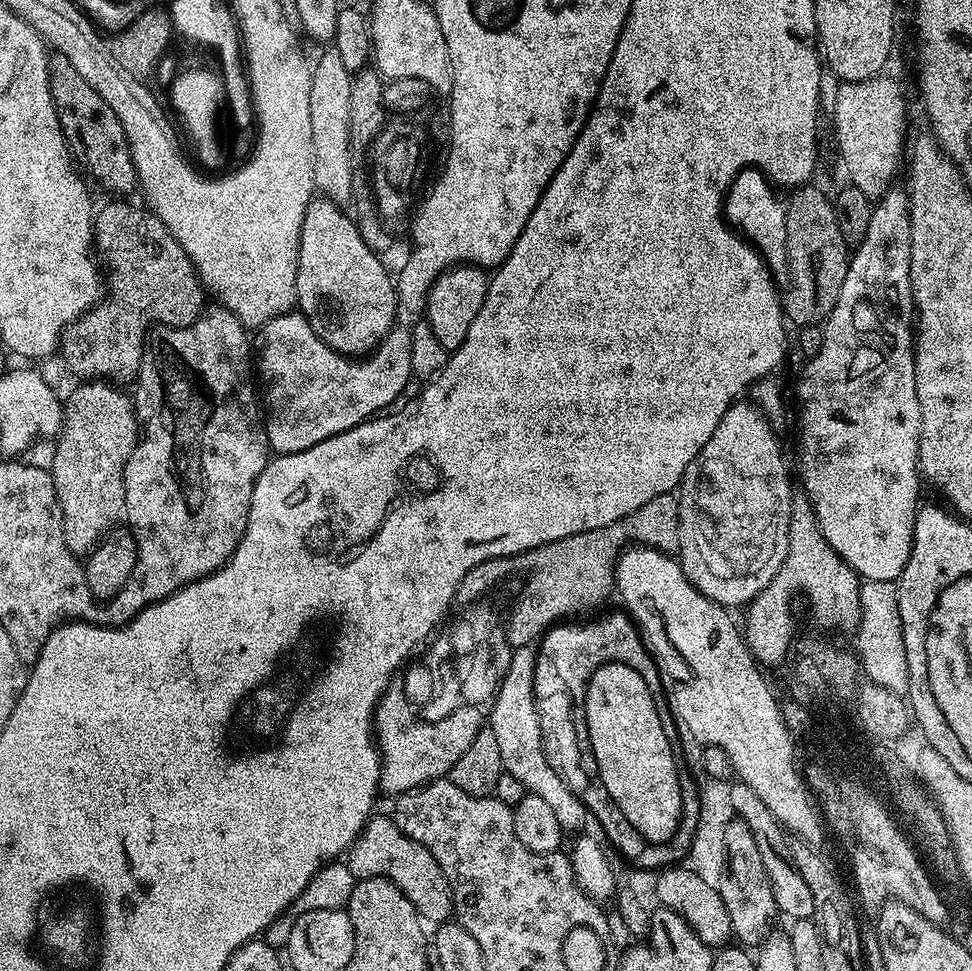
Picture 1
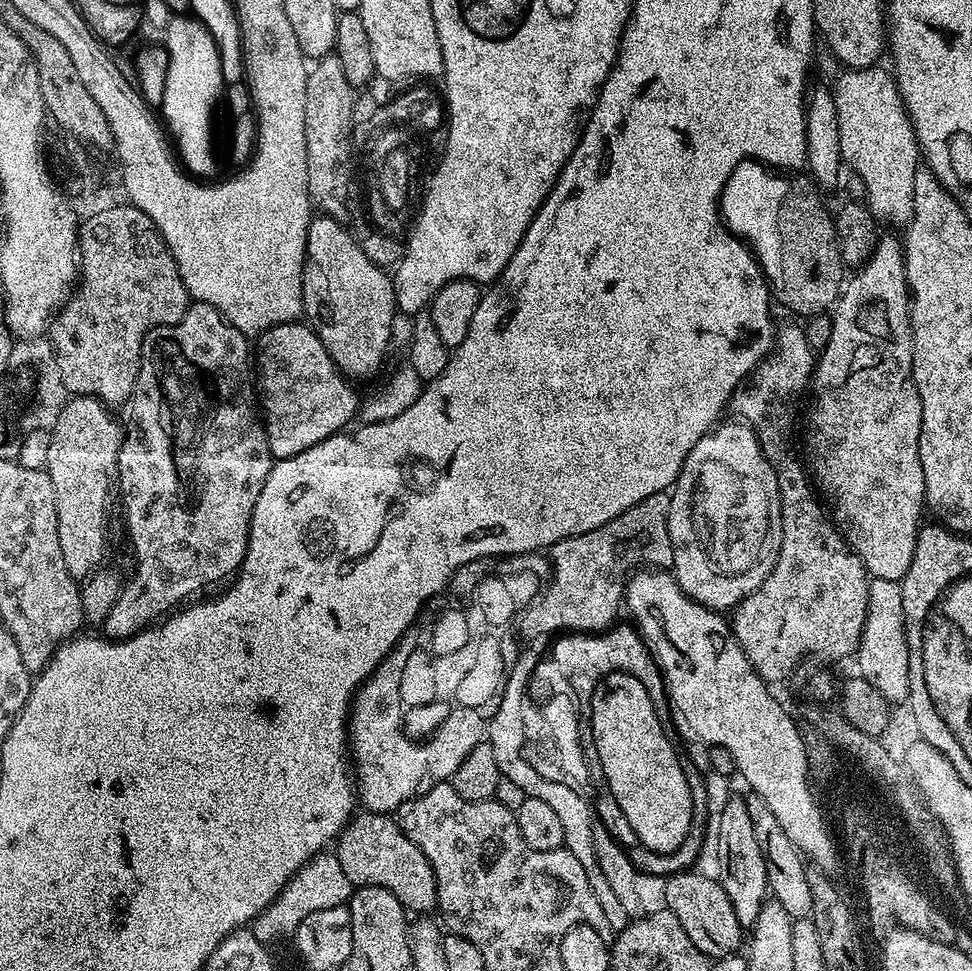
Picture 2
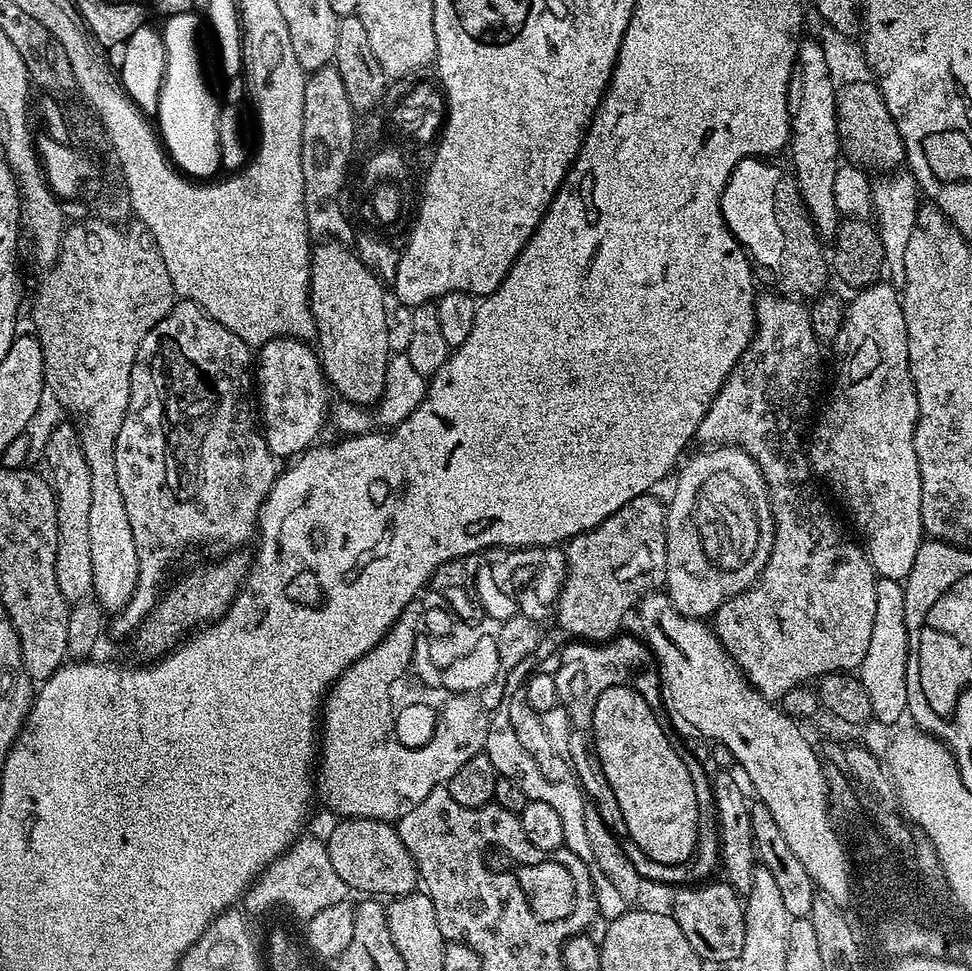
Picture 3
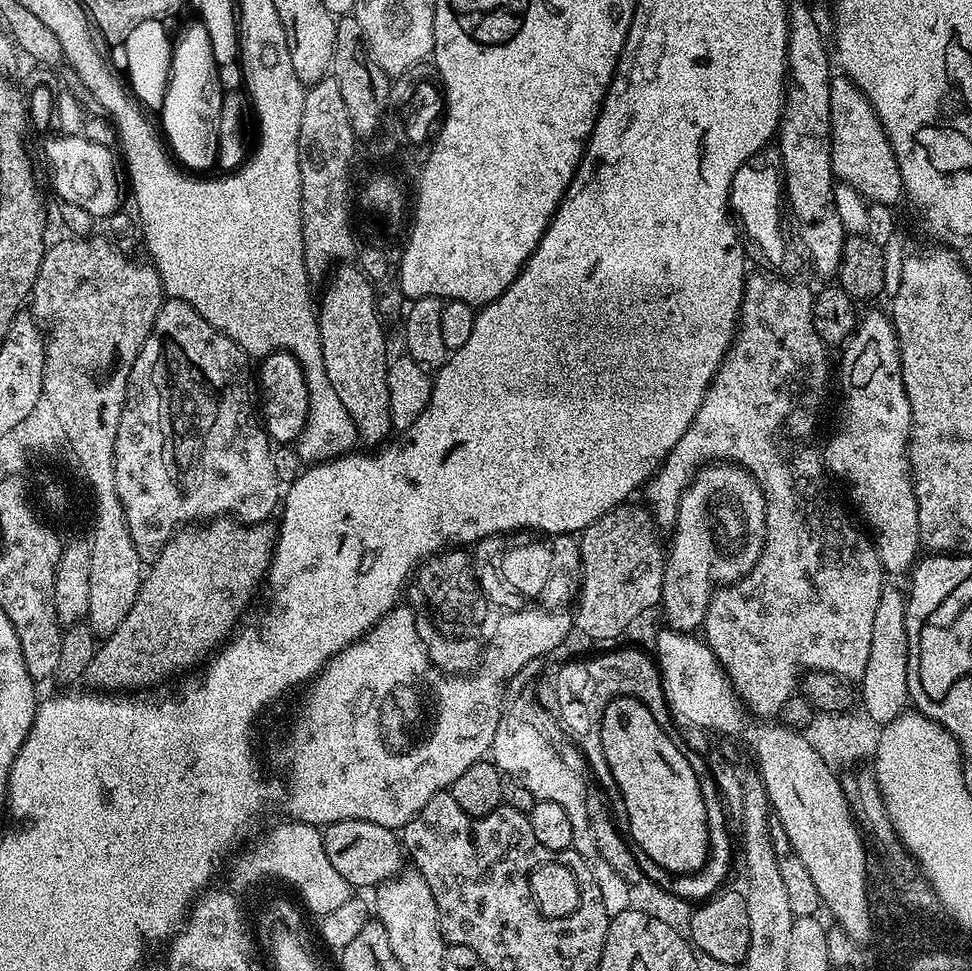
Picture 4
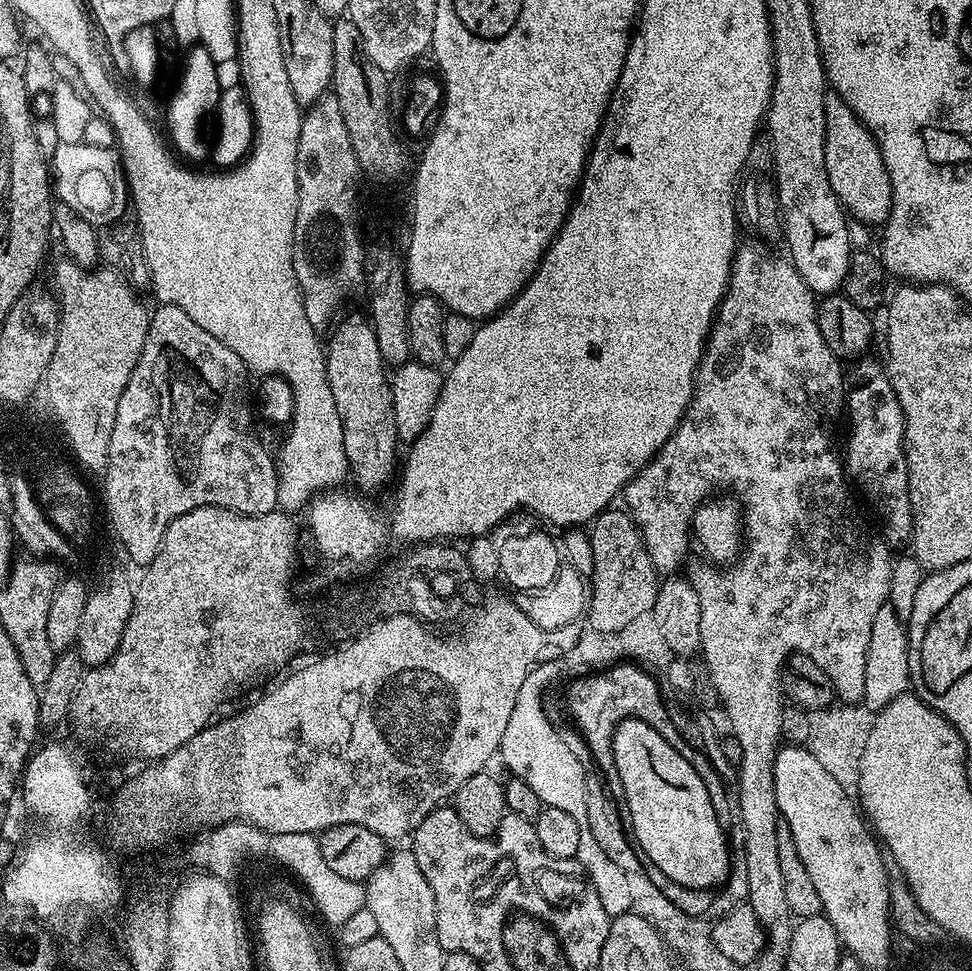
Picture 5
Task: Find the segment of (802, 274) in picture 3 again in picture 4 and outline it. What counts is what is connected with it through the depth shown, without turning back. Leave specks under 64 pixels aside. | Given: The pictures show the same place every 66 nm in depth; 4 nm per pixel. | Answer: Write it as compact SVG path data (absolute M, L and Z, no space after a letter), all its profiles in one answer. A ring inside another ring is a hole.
M756 162L743 164L738 170L738 174L734 174L728 203L731 215L738 221L743 235L747 239L749 236L760 247L761 254L770 263L782 263L788 256L788 236L784 233L783 222L780 221L780 207L783 209L786 204L784 178L781 169L779 167L759 168Z

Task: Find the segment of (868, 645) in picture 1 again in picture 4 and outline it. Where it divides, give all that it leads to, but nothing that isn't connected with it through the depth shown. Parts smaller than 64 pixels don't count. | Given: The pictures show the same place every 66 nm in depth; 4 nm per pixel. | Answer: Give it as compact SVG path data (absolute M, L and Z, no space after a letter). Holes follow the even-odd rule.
M885 586L878 598L878 611L874 614L874 634L870 634L870 658L866 658L864 677L858 685L858 700L864 703L863 715L873 725L883 726L903 713L910 704L908 698L908 631L906 630L906 606L908 601L903 591Z

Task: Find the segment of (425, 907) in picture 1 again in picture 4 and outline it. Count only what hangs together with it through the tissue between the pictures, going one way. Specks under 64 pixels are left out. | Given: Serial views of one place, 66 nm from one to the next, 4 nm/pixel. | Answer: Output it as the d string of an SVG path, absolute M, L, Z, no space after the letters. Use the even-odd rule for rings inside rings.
M343 820L327 825L323 834L326 858L330 858L334 870L338 870L338 874L342 874L342 878L346 878L346 882L351 884L353 889L372 890L388 880L395 880L400 875L406 856L393 829L378 826L374 822Z

